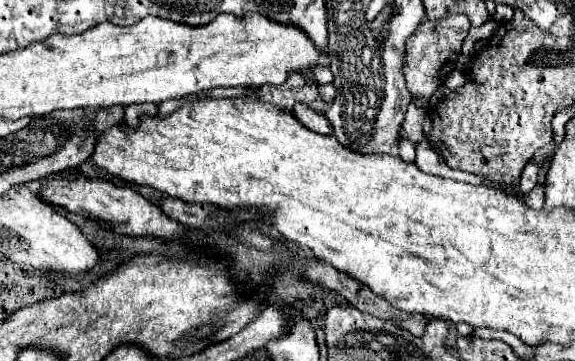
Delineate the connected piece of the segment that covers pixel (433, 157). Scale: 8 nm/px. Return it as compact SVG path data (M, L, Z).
M421 142L417 146L417 158L415 158L415 166L419 166L423 172L429 174L439 174L439 176L447 176L453 180L461 180L461 182L471 182L471 184L481 184L483 180L479 176L461 172L461 170L453 170L445 164L445 160L431 148L429 142Z

